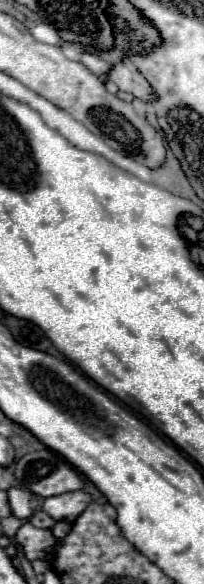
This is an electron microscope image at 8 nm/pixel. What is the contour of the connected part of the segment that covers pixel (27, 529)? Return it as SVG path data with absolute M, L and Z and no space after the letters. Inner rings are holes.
M24 524L16 532L16 540L22 544L26 558L30 562L36 560L36 558L44 558L46 548L50 548L56 542L50 530L40 530L40 528L34 528L32 524Z

